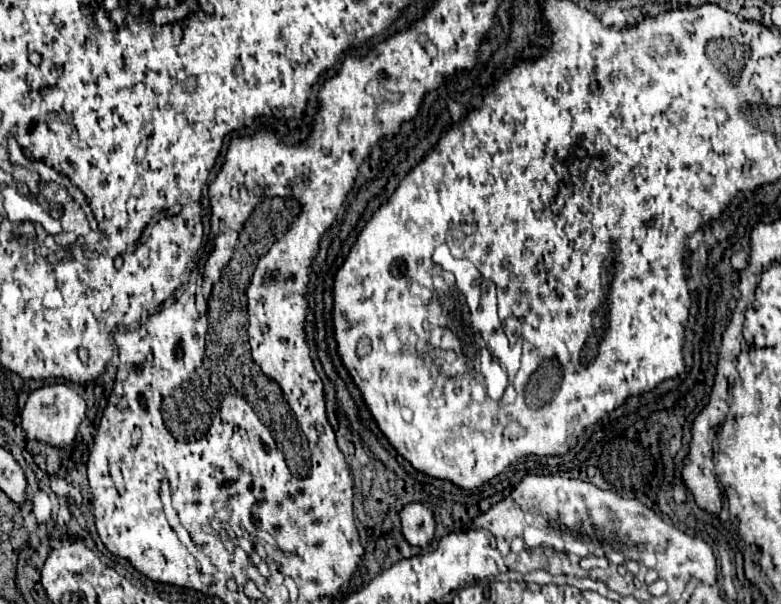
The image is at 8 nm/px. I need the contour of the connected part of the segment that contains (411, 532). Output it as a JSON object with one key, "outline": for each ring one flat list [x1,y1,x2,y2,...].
{"outline":[[410,503,400,513,402,519,402,535,410,545,428,547,434,537,434,515,422,503]]}

